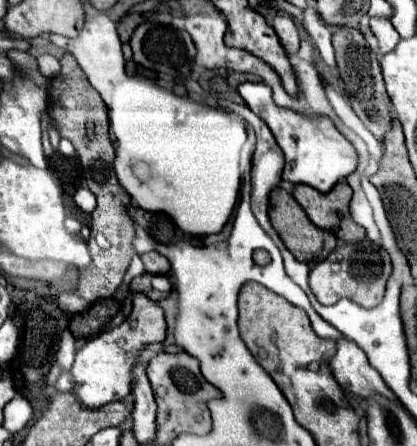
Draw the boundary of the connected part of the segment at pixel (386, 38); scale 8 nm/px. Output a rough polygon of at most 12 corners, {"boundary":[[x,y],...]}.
{"boundary":[[371,18],[371,32],[381,54],[401,40],[387,18]]}

